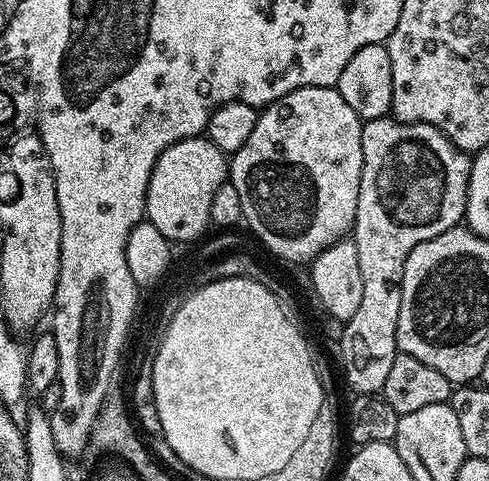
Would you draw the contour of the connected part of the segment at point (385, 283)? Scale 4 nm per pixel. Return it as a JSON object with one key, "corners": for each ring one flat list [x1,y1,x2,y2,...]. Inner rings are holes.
{"corners":[[391,117,382,119,370,119,364,123,362,129,362,181,358,185,358,209,356,210,356,225,352,228,350,235,358,249,358,266,362,273,362,305,358,305,358,313,350,317,344,324,344,332,338,341,340,355,344,358,344,375,348,383,353,387,356,395,374,395,383,392,386,385,386,376,390,374,390,365,398,354,396,346,396,334,398,333,398,309,402,309,402,289,400,278,402,269,406,265,406,257,410,257,410,249,414,245,422,245,422,241,430,241,430,237,438,237,438,233,446,233,446,229,457,226,464,219,466,209,466,193,470,181,470,169,472,159,469,152,458,149,443,135,434,125,425,123,403,123]]}

